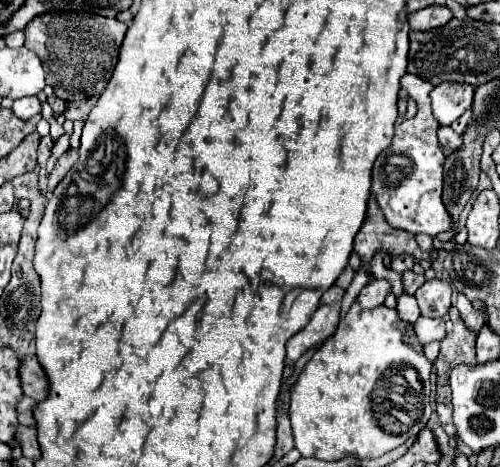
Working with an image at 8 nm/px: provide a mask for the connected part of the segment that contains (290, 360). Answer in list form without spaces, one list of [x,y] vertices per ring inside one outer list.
[[[332,286],[328,292],[324,292],[318,310],[310,316],[308,324],[296,332],[286,343],[286,366],[283,372],[280,393],[283,391],[285,381],[293,373],[293,365],[295,362],[314,344],[326,340],[338,324],[338,316],[340,316],[340,302],[342,302],[344,290],[338,286]]]

